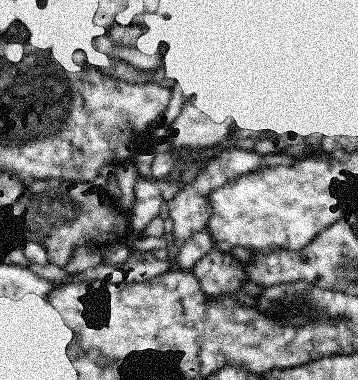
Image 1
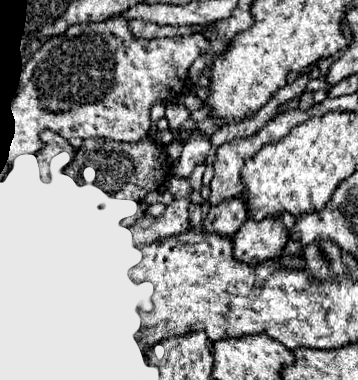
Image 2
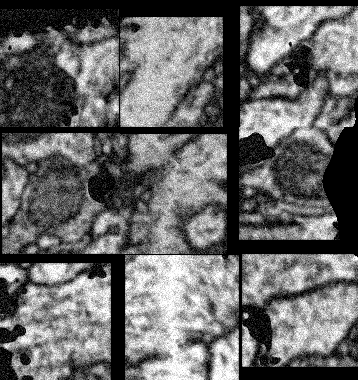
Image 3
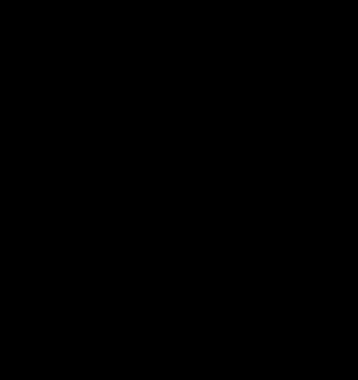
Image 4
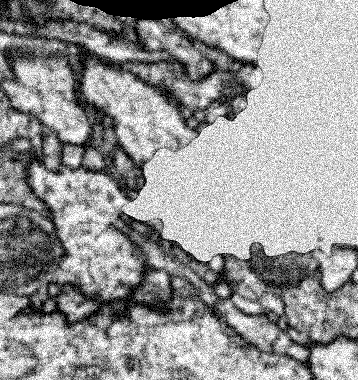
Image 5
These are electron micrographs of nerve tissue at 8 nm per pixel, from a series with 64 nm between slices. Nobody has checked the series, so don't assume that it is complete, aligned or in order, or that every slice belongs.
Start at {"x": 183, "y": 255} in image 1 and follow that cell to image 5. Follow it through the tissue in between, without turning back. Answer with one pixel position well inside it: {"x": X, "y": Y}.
{"x": 155, "y": 291}

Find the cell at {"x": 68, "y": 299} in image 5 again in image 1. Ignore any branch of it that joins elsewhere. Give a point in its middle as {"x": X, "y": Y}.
{"x": 218, "y": 273}

